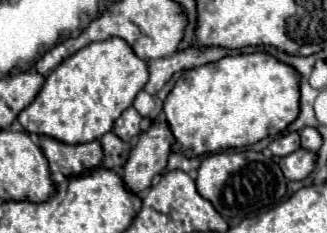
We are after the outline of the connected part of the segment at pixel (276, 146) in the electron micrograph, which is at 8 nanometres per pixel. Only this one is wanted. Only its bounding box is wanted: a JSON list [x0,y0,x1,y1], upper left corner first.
[270,132,300,156]

